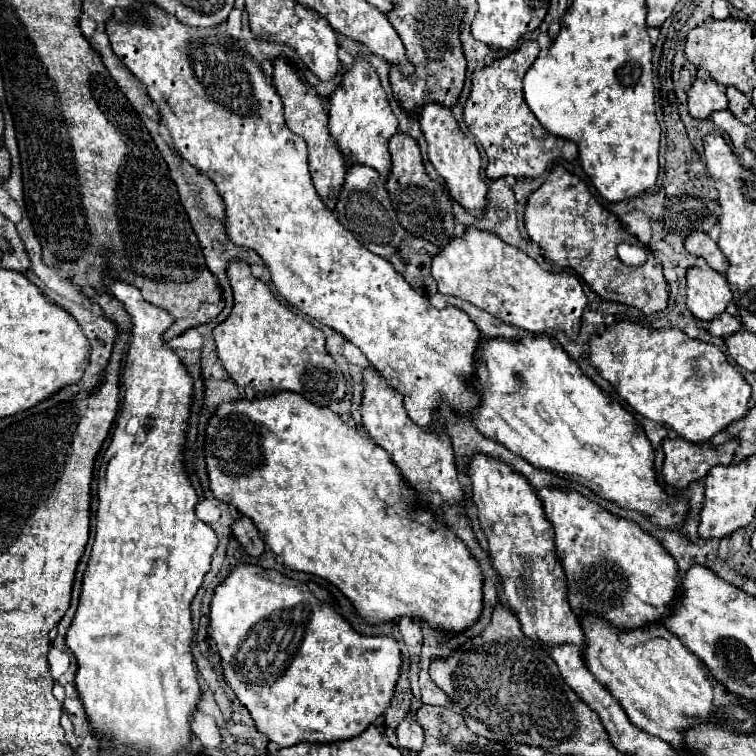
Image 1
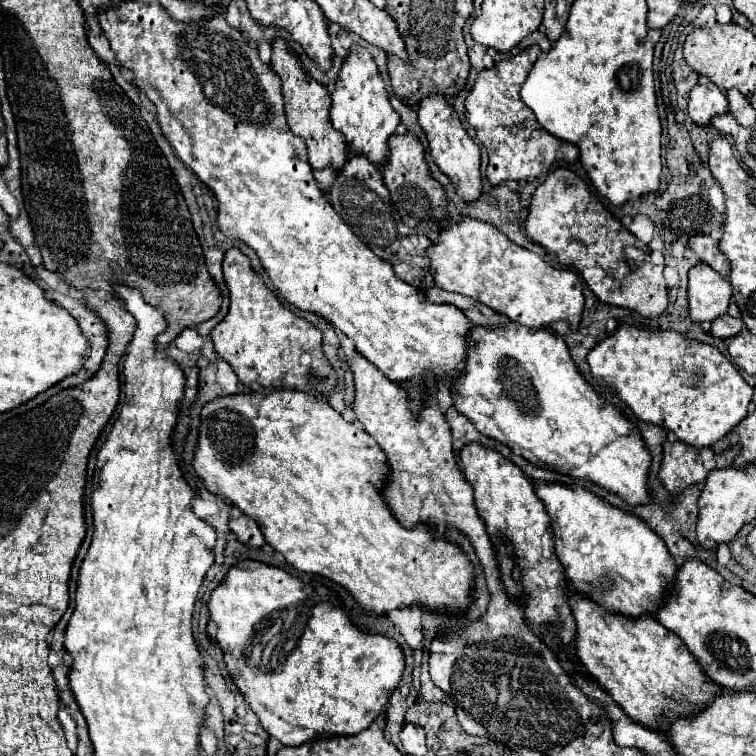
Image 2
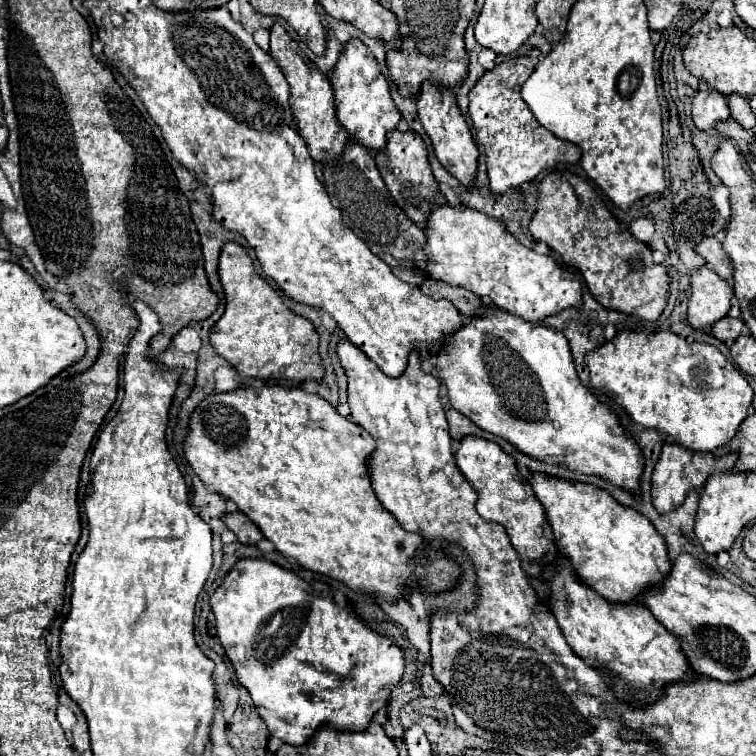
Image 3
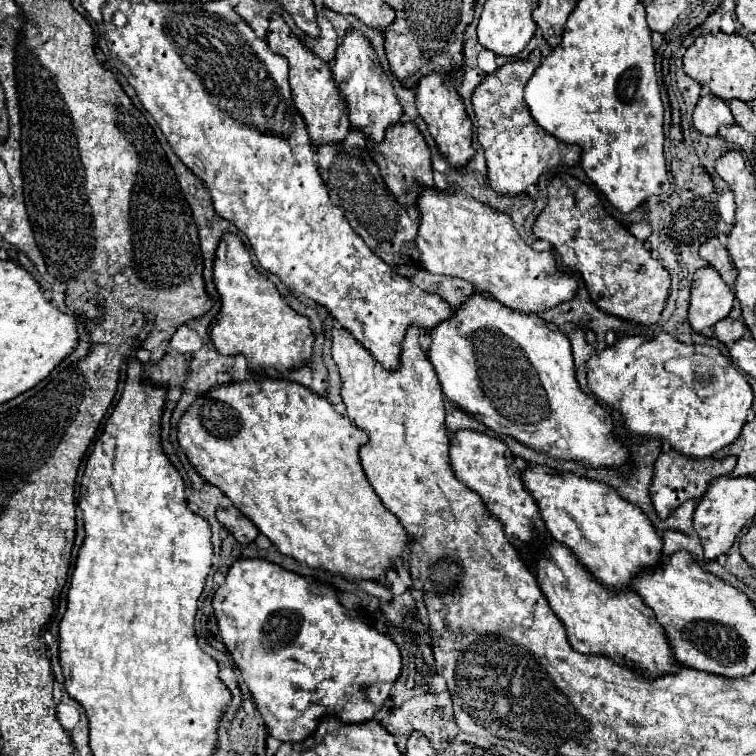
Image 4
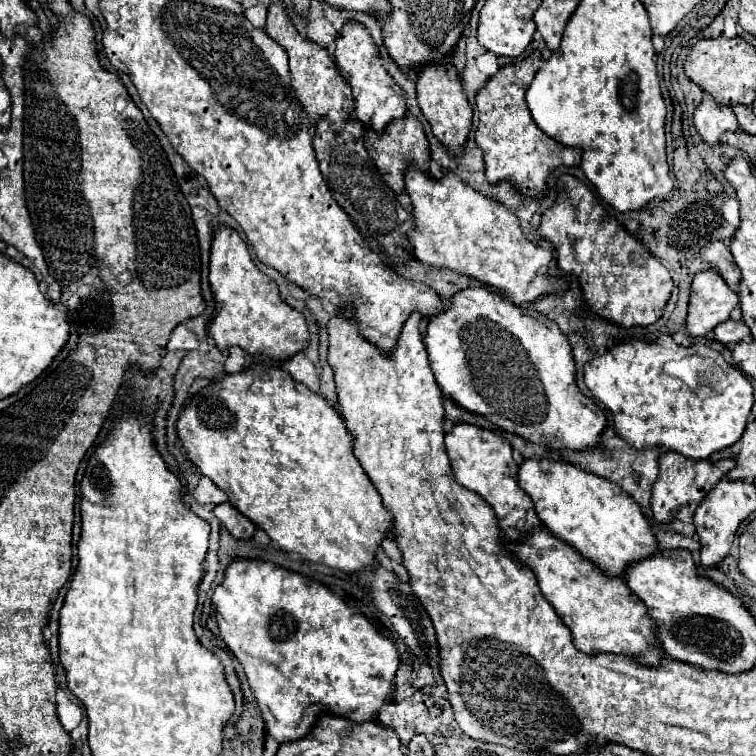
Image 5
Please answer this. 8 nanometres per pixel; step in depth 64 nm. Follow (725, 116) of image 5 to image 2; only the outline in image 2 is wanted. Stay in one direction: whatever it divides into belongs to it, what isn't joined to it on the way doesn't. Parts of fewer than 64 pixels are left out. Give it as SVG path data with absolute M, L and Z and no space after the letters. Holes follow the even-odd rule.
M706 82L706 84L696 84L692 88L688 100L688 116L696 124L706 126L714 116L724 112L728 112L728 100L716 84Z

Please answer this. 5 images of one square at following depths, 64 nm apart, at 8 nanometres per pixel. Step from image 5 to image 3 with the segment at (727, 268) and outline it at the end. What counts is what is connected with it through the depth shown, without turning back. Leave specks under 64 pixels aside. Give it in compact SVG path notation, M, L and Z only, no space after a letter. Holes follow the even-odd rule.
M704 238L694 246L694 250L712 266L712 270L718 272L720 278L732 280L732 262L716 238Z

